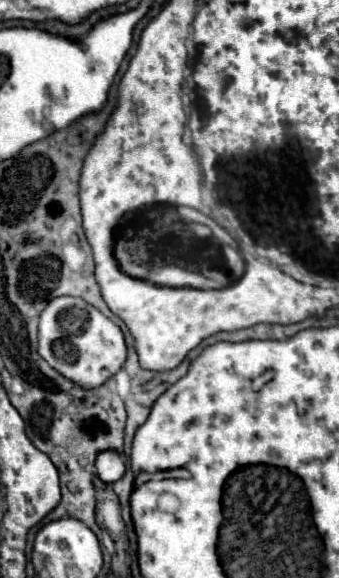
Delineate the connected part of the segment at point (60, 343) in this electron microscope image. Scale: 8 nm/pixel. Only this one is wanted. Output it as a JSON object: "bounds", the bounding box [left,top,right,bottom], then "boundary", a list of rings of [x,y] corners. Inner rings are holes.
{"bounds":[38,297,126,385],"boundary":[[[56,297],[40,315],[38,353],[64,377],[86,385],[102,385],[126,361],[126,343],[120,327],[80,297]]]}

